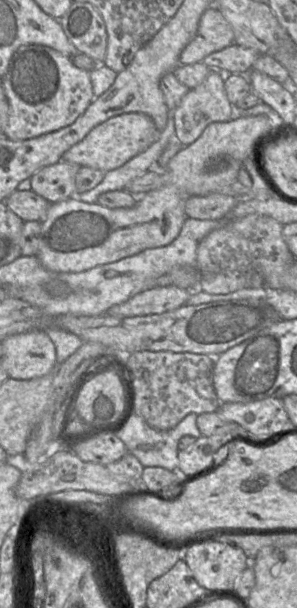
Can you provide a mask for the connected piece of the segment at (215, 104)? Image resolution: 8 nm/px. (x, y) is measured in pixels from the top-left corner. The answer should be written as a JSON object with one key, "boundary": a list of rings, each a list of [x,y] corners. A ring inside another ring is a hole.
{"boundary":[[[211,70],[206,79],[190,89],[182,98],[179,106],[172,112],[175,121],[175,134],[184,146],[194,143],[205,128],[216,122],[229,122],[240,117],[234,105],[230,103],[225,91],[226,75],[218,70]]]}

